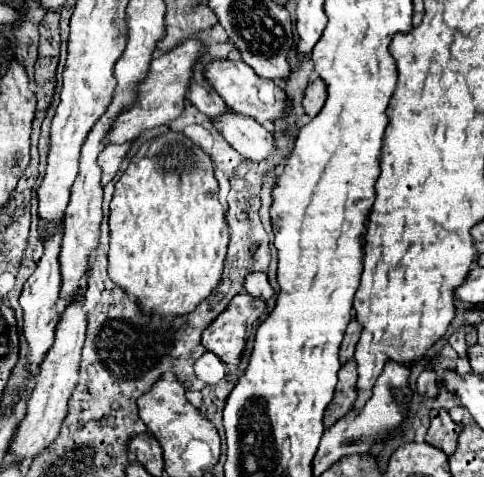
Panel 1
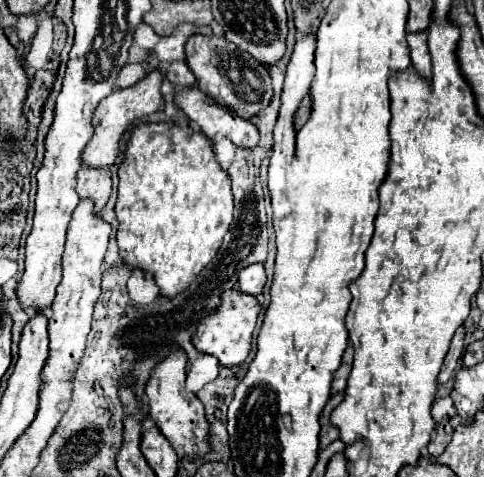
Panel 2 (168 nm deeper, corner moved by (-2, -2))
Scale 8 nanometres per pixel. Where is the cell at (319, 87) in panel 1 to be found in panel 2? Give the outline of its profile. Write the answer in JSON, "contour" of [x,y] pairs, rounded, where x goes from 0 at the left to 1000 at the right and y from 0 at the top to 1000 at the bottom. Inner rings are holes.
{"contour":[[[636,197],[636,201],[628,201],[628,210],[612,235],[612,273],[620,273],[620,264],[628,264],[628,256],[636,256],[640,239],[645,239],[645,201]]]}

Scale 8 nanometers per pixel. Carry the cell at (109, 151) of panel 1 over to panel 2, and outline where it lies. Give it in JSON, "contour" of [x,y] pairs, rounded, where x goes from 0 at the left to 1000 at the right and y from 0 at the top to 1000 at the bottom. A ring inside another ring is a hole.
{"contour":[[[178,352],[161,356],[161,390],[157,403],[165,415],[190,415],[198,440],[211,440],[227,415],[231,398],[231,369],[227,352]]]}

